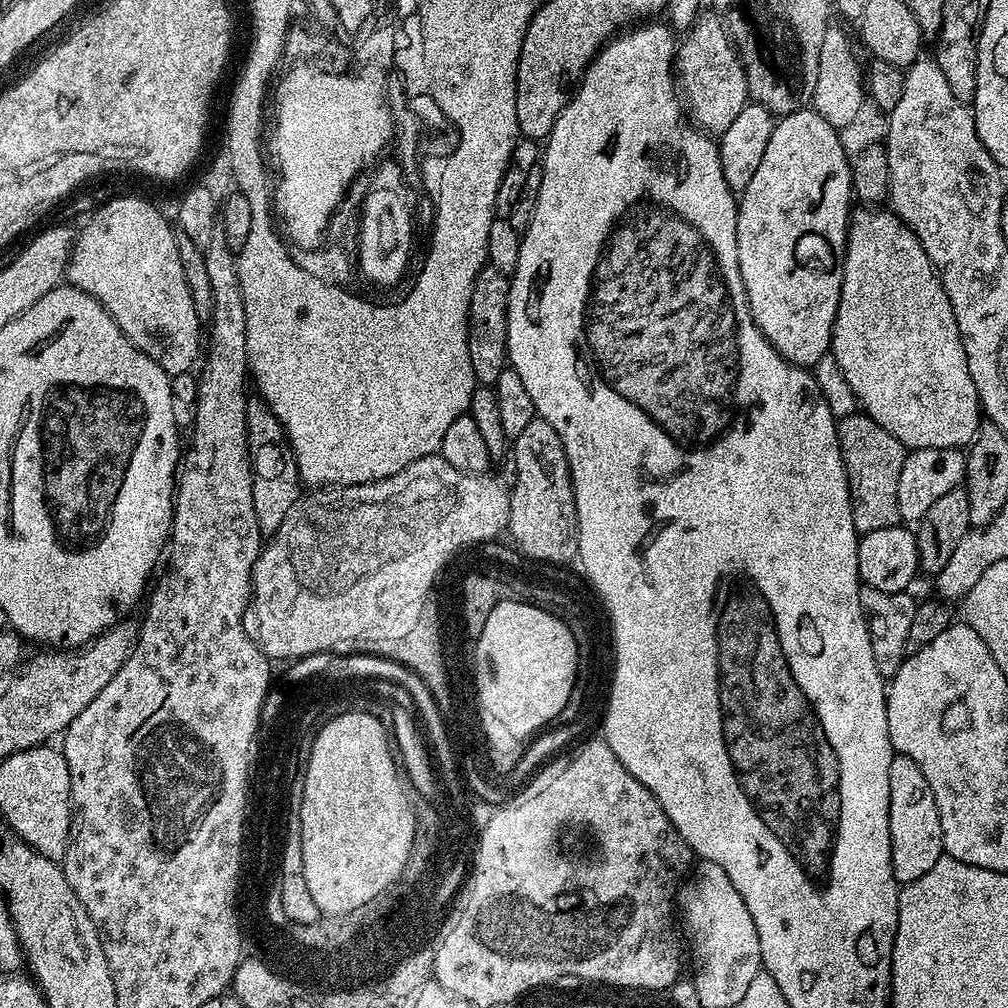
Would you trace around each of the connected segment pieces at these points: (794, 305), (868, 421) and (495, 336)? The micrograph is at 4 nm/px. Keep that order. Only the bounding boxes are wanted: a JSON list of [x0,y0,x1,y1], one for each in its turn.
[[736,110,854,369],[836,410,906,533],[468,266,509,385]]

